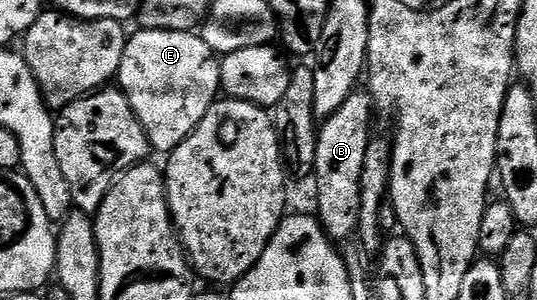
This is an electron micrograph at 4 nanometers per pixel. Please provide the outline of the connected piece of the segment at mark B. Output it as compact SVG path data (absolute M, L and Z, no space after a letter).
M357 89L328 119L318 124L315 137L315 207L319 224L332 241L356 234L361 201L361 169L365 169L365 149L371 144L373 100L366 90Z

